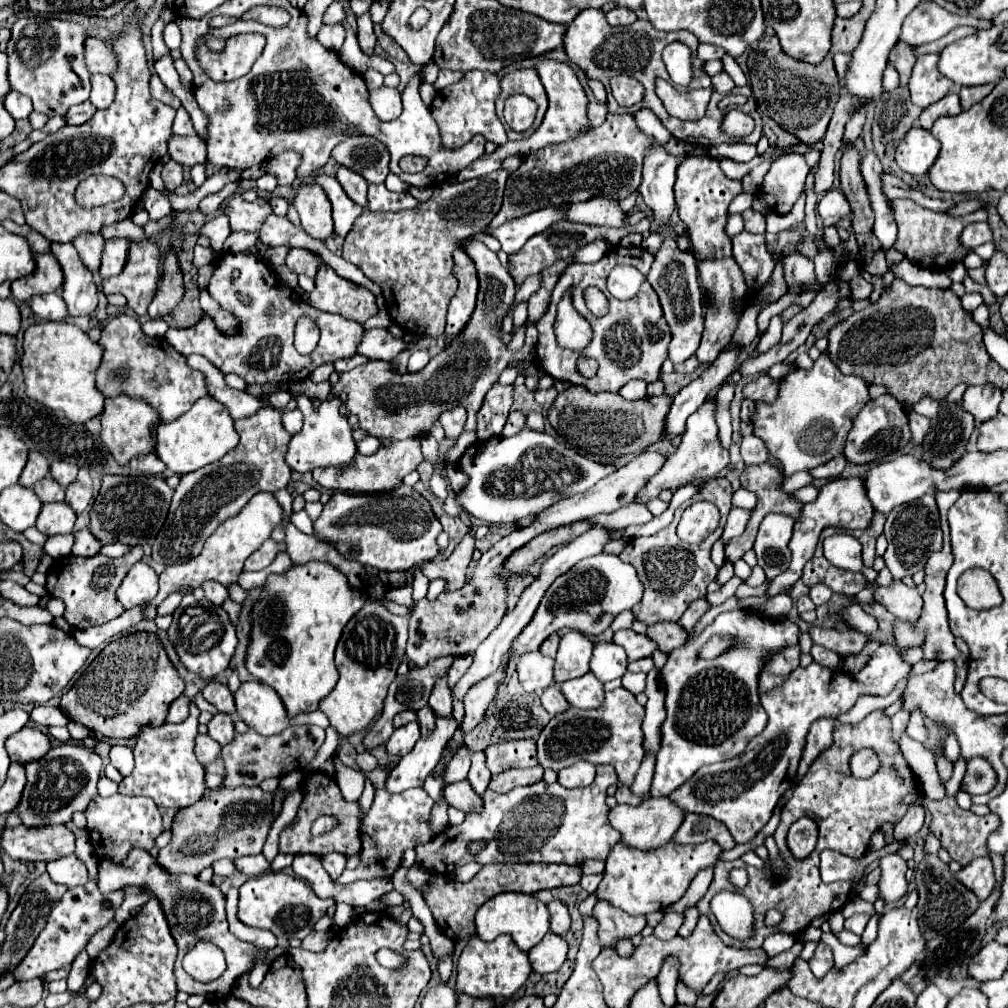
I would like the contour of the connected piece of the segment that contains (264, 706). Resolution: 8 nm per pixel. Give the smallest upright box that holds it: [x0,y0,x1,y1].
[234,681,328,735]

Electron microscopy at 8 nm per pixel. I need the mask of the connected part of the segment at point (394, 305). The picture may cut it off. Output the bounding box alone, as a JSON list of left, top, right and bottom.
[342,169,510,337]

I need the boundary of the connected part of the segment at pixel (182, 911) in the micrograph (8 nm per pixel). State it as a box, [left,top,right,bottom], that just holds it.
[98,849,258,1003]

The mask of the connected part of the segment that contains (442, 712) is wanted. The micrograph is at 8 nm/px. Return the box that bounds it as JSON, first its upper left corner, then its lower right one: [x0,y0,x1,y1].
[430,677,452,719]

